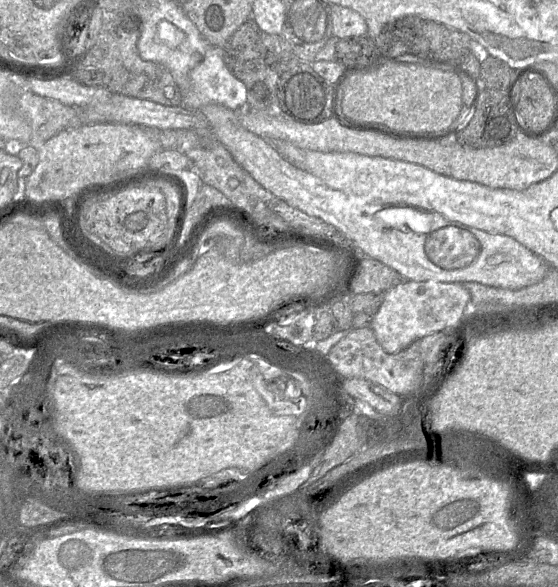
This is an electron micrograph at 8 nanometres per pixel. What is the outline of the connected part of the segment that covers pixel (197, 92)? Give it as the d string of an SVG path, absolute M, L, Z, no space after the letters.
M208 44L203 59L191 70L191 89L183 93L182 106L187 109L201 109L207 104L220 104L231 110L246 109L247 90L245 84L236 78L224 62L224 47Z

